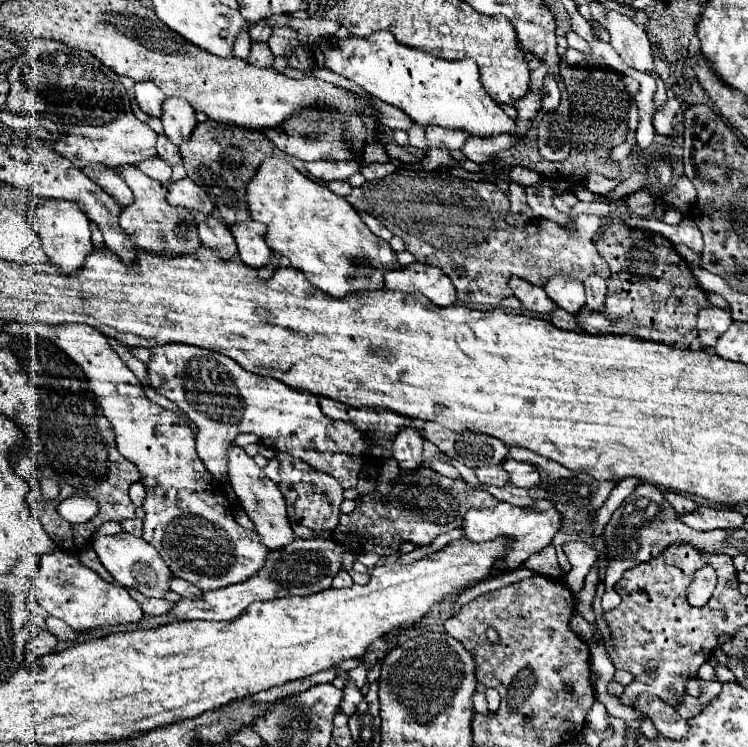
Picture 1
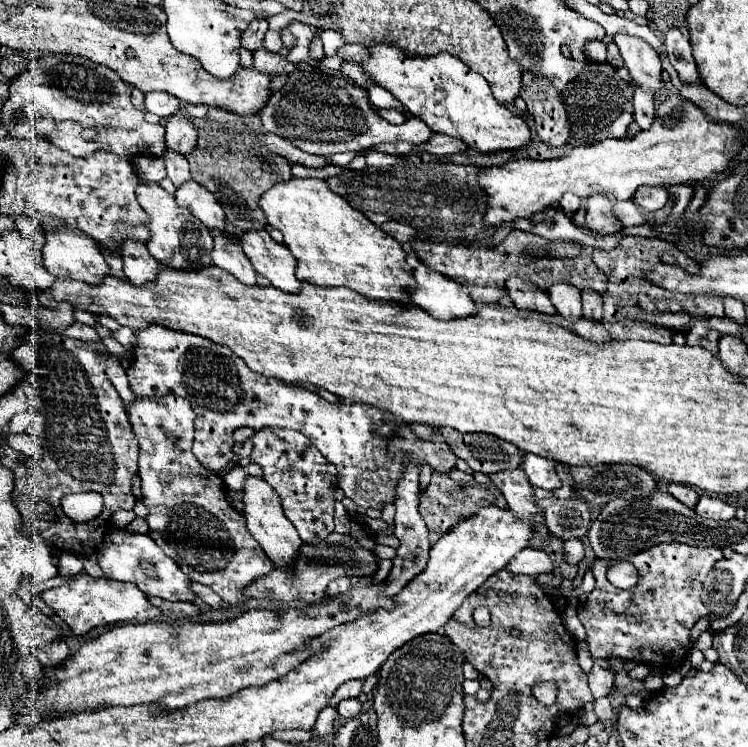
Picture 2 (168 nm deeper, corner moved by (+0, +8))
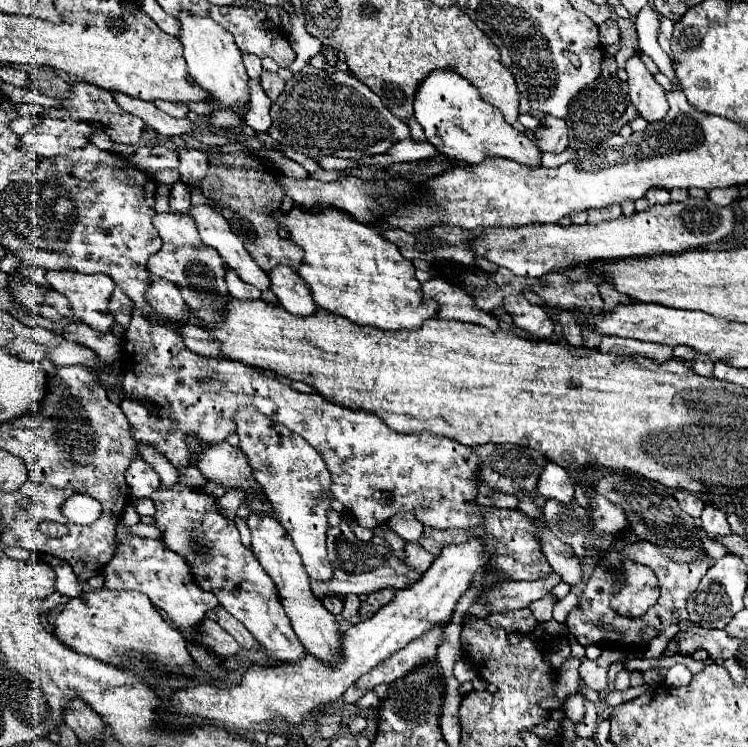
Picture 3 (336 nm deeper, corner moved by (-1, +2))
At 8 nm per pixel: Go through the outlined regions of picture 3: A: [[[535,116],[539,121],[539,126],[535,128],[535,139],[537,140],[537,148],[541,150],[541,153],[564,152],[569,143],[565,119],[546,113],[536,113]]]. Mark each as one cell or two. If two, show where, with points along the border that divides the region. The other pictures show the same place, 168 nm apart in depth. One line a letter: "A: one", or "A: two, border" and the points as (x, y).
A: one

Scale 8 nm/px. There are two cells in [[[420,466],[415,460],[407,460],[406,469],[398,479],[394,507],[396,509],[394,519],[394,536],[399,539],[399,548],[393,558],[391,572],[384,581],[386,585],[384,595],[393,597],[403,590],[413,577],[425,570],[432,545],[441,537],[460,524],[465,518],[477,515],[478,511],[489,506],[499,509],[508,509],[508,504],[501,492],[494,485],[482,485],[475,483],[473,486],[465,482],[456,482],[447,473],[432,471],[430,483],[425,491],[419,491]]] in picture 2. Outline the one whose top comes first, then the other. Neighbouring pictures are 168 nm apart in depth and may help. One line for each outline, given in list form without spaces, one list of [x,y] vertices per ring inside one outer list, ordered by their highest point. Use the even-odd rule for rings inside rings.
[[[407,460],[406,469],[402,473],[401,479],[398,479],[396,487],[397,498],[394,499],[393,506],[396,509],[394,536],[399,539],[399,548],[396,550],[397,555],[393,558],[391,572],[389,572],[387,579],[384,581],[384,585],[386,585],[384,595],[388,595],[388,597],[395,596],[409,584],[413,577],[423,572],[430,559],[432,544],[430,544],[428,538],[427,525],[425,525],[418,510],[420,504],[419,473],[420,466],[416,464],[415,460]]]
[[[432,471],[430,483],[425,491],[420,493],[419,512],[427,525],[430,544],[435,544],[441,537],[460,524],[465,518],[477,515],[478,511],[489,506],[499,509],[508,509],[508,504],[501,492],[494,485],[482,485],[475,483],[473,486],[465,482],[456,482],[447,473]]]

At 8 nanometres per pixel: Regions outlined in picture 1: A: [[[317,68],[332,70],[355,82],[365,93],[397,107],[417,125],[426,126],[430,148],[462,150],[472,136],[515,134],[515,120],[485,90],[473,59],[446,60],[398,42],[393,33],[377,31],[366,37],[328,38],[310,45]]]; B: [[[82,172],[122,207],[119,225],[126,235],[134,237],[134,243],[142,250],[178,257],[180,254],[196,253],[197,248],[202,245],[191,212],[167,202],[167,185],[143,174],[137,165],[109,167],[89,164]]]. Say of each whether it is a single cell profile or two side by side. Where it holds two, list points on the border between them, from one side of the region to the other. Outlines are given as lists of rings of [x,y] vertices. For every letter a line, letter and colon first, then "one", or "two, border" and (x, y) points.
A: two, border (426, 127), (429, 124), (434, 124), (450, 128), (460, 128), (470, 136)
B: two, border (114, 167), (133, 196), (132, 201), (122, 207)

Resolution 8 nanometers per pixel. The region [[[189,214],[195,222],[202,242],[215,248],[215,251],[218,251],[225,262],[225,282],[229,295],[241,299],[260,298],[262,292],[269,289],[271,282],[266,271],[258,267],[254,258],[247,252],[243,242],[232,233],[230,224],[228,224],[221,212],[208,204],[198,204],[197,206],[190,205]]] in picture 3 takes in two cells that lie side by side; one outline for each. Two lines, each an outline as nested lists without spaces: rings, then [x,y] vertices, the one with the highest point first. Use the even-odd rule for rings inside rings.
[[[198,204],[190,205],[189,214],[195,222],[202,242],[218,251],[225,266],[234,269],[239,278],[258,290],[269,289],[271,282],[266,271],[258,267],[243,242],[232,233],[230,224],[221,212],[208,204]]]
[[[225,266],[225,282],[230,296],[241,299],[257,299],[261,297],[263,291],[258,290],[252,284],[244,282],[239,278],[236,271],[229,266]]]

